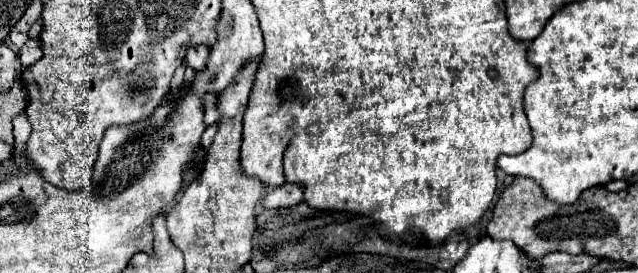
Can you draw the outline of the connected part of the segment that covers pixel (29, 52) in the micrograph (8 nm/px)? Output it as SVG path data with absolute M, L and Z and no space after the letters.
M32 39L28 41L22 49L20 49L20 63L24 67L30 67L32 63L36 63L40 57L42 57L42 47L40 47L40 41L38 39Z

